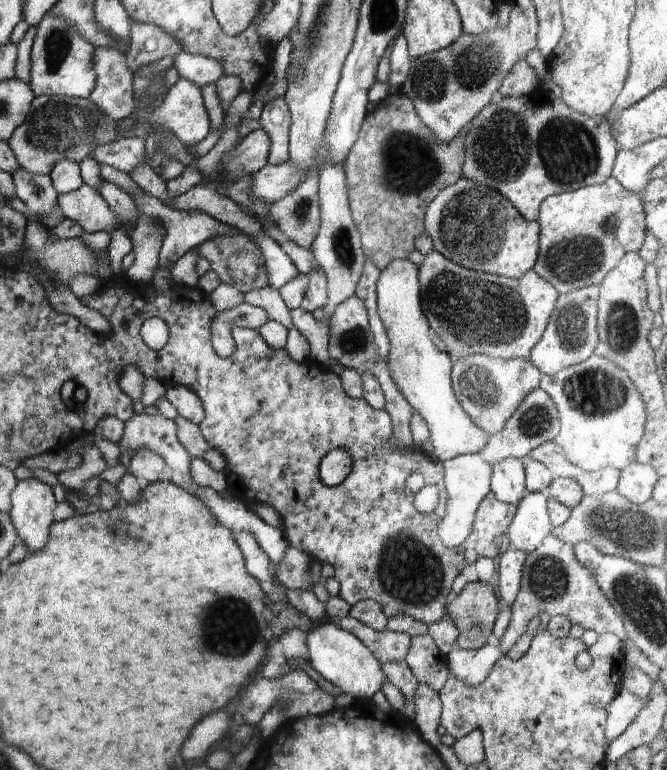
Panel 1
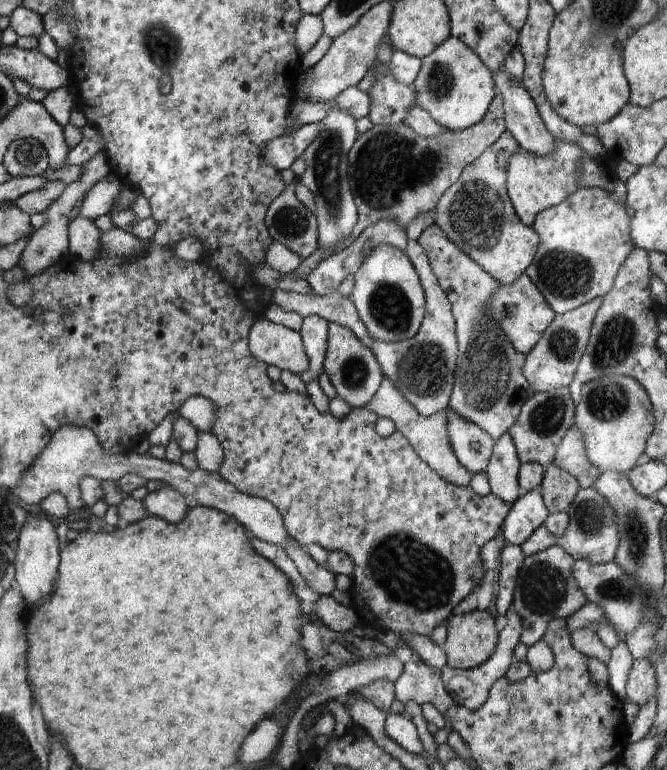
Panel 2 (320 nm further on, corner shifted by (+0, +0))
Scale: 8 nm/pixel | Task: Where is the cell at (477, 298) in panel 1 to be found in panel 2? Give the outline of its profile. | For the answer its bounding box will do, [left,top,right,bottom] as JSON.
[487,275,556,355]

